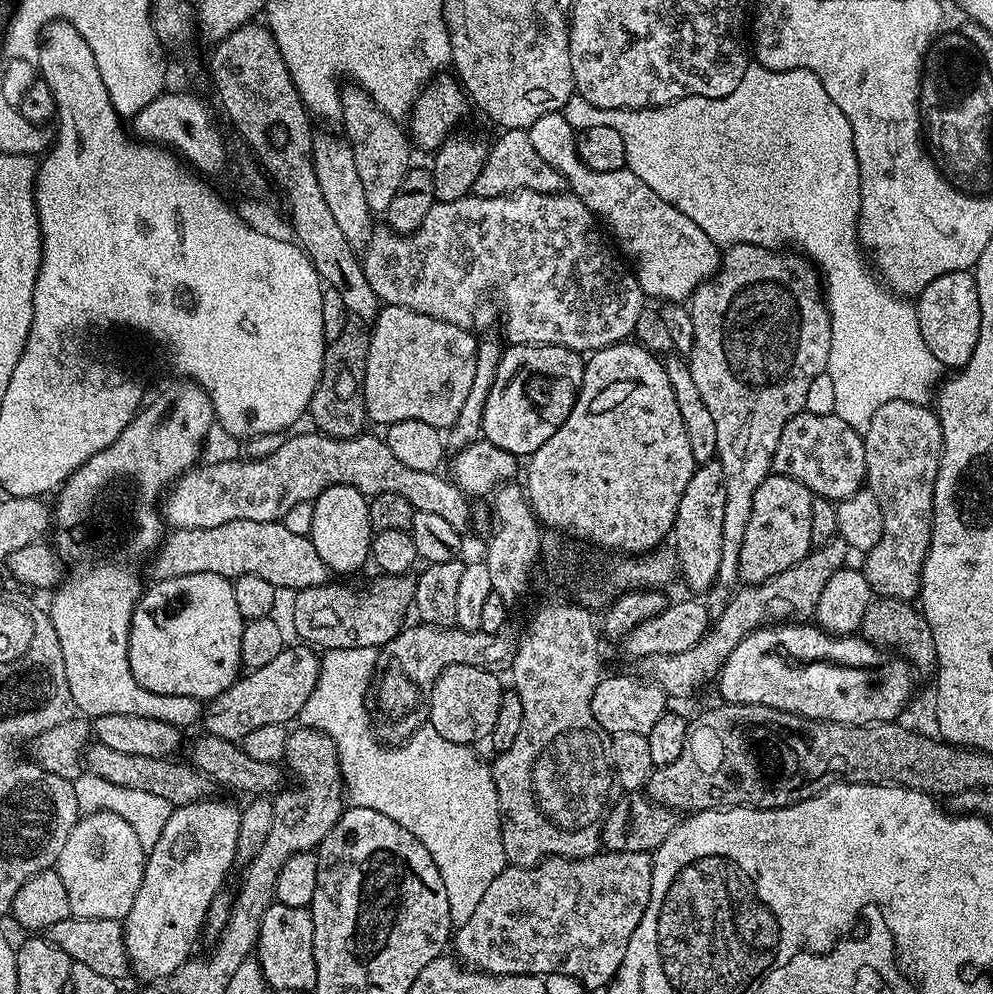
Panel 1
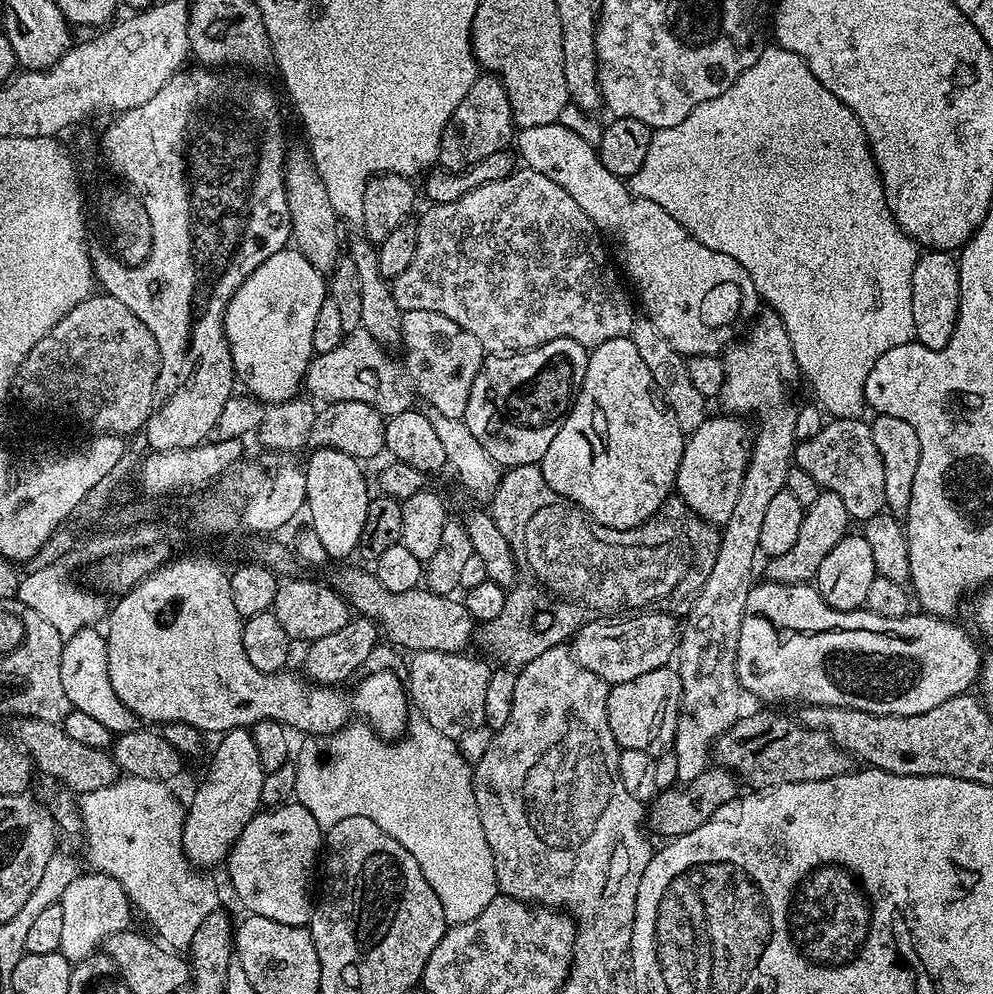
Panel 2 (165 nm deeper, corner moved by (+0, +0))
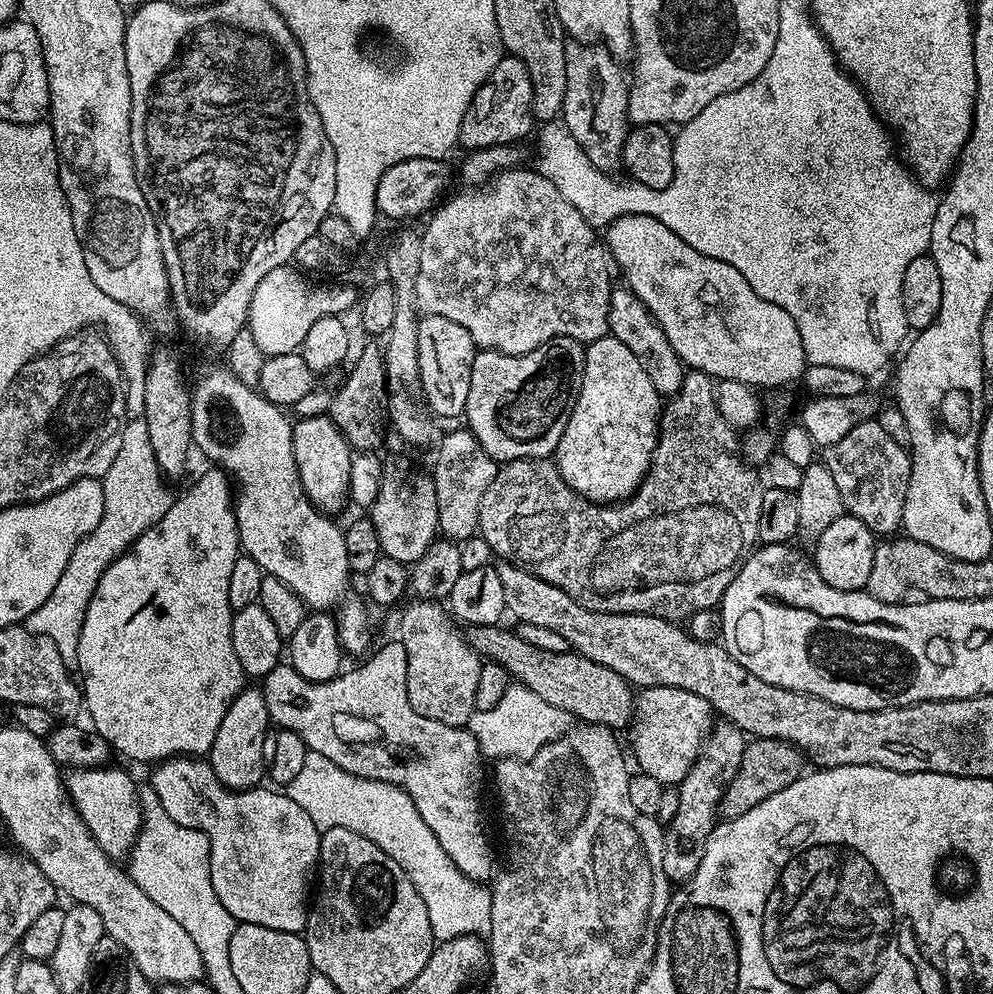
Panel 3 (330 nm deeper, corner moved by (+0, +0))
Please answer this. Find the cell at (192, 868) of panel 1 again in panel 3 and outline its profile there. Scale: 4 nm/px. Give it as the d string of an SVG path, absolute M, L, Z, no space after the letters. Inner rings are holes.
M244 687L230 702L226 718L222 718L218 734L214 734L214 746L206 753L206 759L211 764L218 782L222 782L234 792L245 792L247 788L257 787L266 776L262 746L269 734L270 721L263 691L259 687Z

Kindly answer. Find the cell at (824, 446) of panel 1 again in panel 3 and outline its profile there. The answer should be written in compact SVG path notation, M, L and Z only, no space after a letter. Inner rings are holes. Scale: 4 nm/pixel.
M879 419L856 423L854 430L850 430L846 438L838 438L838 442L823 449L822 462L830 470L838 491L842 493L847 515L858 518L880 538L895 533L892 531L901 527L906 490L910 486L912 458L905 445L890 438L890 434L882 430Z

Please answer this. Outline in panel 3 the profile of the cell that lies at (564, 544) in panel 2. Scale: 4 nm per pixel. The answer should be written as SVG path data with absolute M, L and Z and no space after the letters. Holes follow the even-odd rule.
M688 370L684 373L684 381L676 395L663 405L660 413L660 434L648 467L648 473L645 474L642 483L627 500L614 504L595 504L594 501L587 500L585 496L577 494L564 481L562 474L551 459L510 460L497 471L494 482L490 482L490 490L486 490L486 495L482 497L478 532L492 547L493 553L497 557L500 556L501 561L525 568L530 574L566 590L566 594L570 594L570 598L574 598L590 610L595 612L633 612L634 614L646 614L647 616L657 616L663 620L680 622L683 621L683 616L685 619L691 617L694 612L712 610L719 605L730 582L736 577L737 565L749 555L750 549L757 543L758 514L762 514L764 490L764 485L760 483L759 471L747 463L742 455L742 440L737 429L731 428L726 422L726 418L722 418L722 414L718 414L716 384L713 377L707 376L705 372Z

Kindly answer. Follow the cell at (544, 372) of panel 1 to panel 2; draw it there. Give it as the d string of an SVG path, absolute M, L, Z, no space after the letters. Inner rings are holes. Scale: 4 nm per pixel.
M558 338L537 348L530 348L527 352L489 355L470 386L463 424L470 426L470 434L482 442L486 454L490 454L490 458L494 458L497 464L508 468L516 468L519 464L539 465L580 392L586 378L588 353L589 349L578 342L570 338Z

